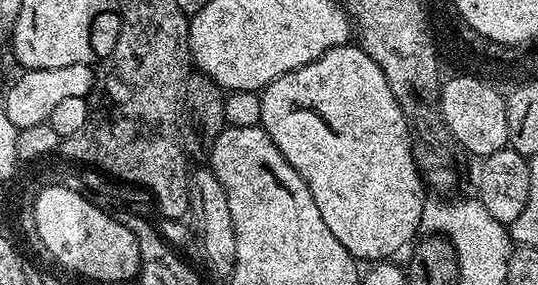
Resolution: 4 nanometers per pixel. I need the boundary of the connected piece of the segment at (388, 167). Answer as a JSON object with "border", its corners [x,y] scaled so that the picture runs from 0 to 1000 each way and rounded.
{"border":[[[669,154],[626,158],[619,172],[610,172],[600,193],[593,193],[593,207],[511,277],[494,312],[483,316],[483,330],[485,449],[504,488],[504,502],[511,502],[511,516],[519,516],[519,530],[526,530],[526,558],[533,558],[533,572],[541,572],[541,586],[548,586],[548,600],[556,600],[563,642],[571,642],[571,656],[586,698],[586,726],[593,726],[593,754],[600,754],[600,782],[608,782],[615,825],[623,825],[623,839],[630,839],[630,853],[638,853],[638,867],[645,867],[645,881],[665,919],[716,923],[736,905],[730,898],[753,856],[758,863],[777,828],[794,663],[786,646],[786,607],[783,621],[781,600],[775,596],[775,565],[768,554],[768,495],[760,484],[764,425],[745,386],[745,368],[734,347],[734,333],[727,326],[727,305],[719,298],[719,263],[712,263],[704,221],[697,221],[697,207],[690,207],[690,193],[677,186]]]}

